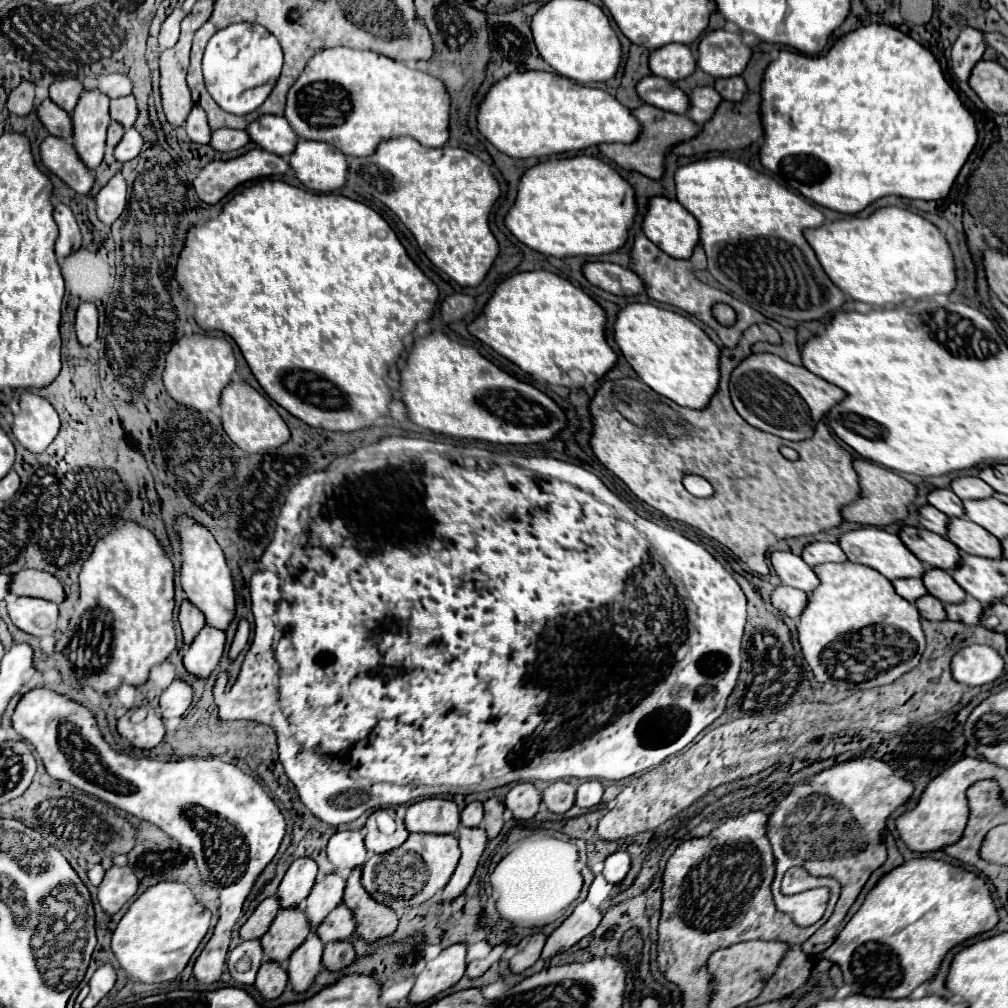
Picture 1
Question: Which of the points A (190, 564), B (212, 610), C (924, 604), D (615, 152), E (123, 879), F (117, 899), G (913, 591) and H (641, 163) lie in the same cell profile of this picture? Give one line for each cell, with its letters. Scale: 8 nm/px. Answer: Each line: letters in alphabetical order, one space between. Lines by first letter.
A B
C
D H
E F
G

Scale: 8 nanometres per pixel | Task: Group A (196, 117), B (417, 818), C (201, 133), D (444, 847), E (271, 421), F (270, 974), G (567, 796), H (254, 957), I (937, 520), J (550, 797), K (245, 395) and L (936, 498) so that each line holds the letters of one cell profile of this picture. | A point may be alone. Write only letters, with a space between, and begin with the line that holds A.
A C
B
D
E K
F
G J
H
I
L

